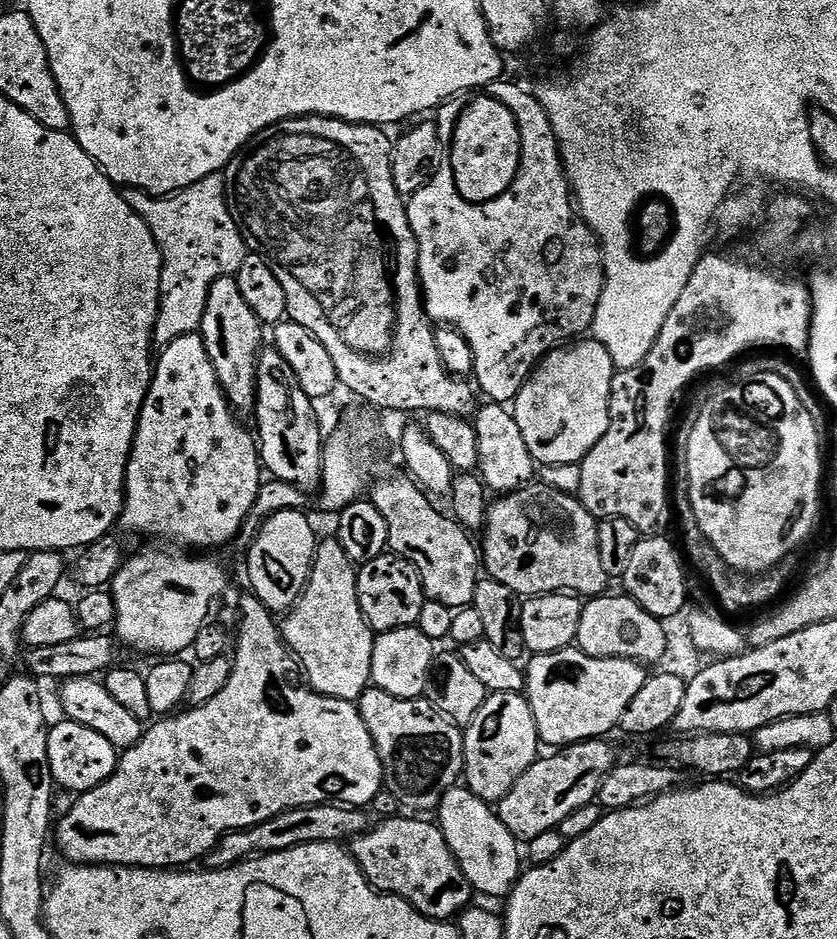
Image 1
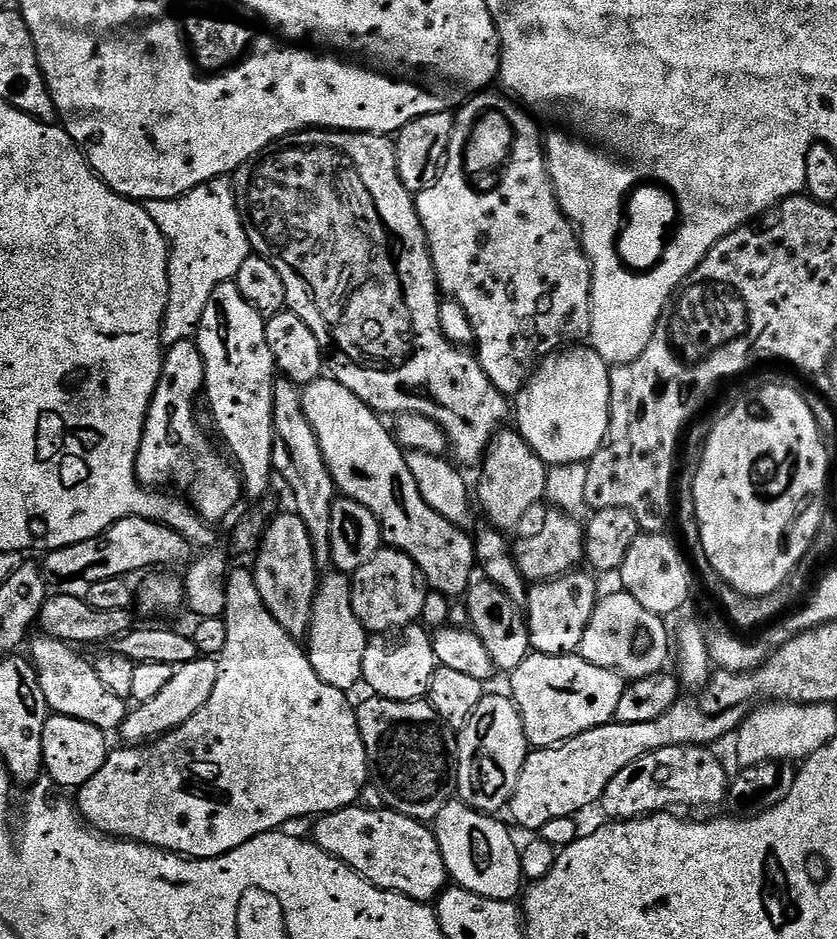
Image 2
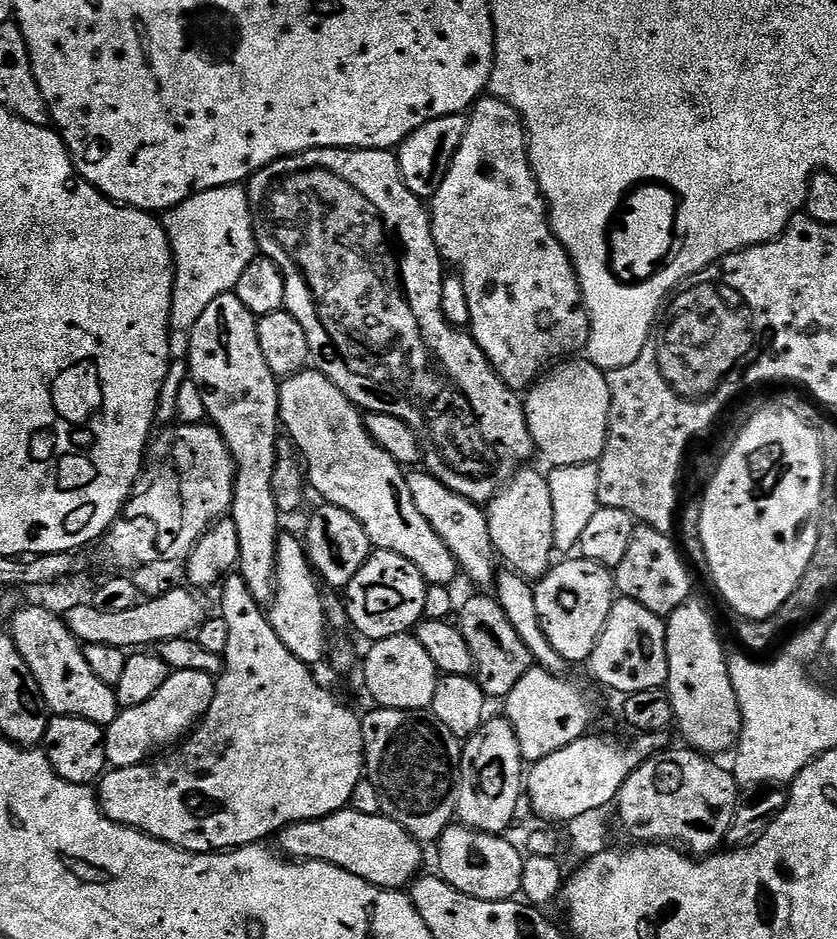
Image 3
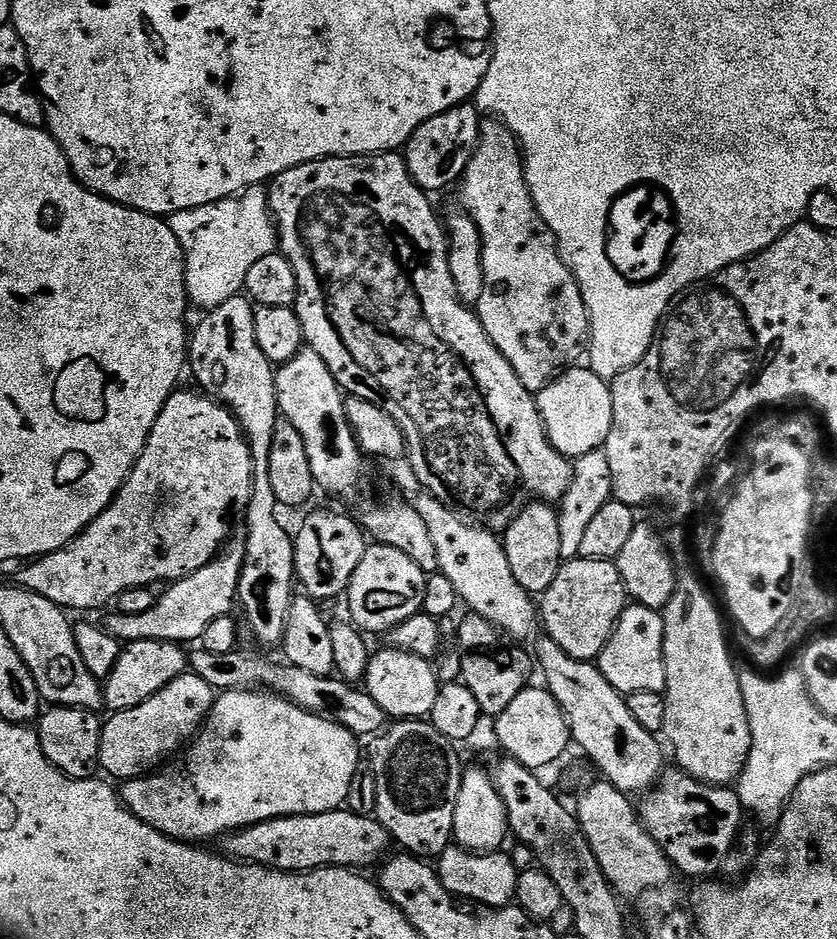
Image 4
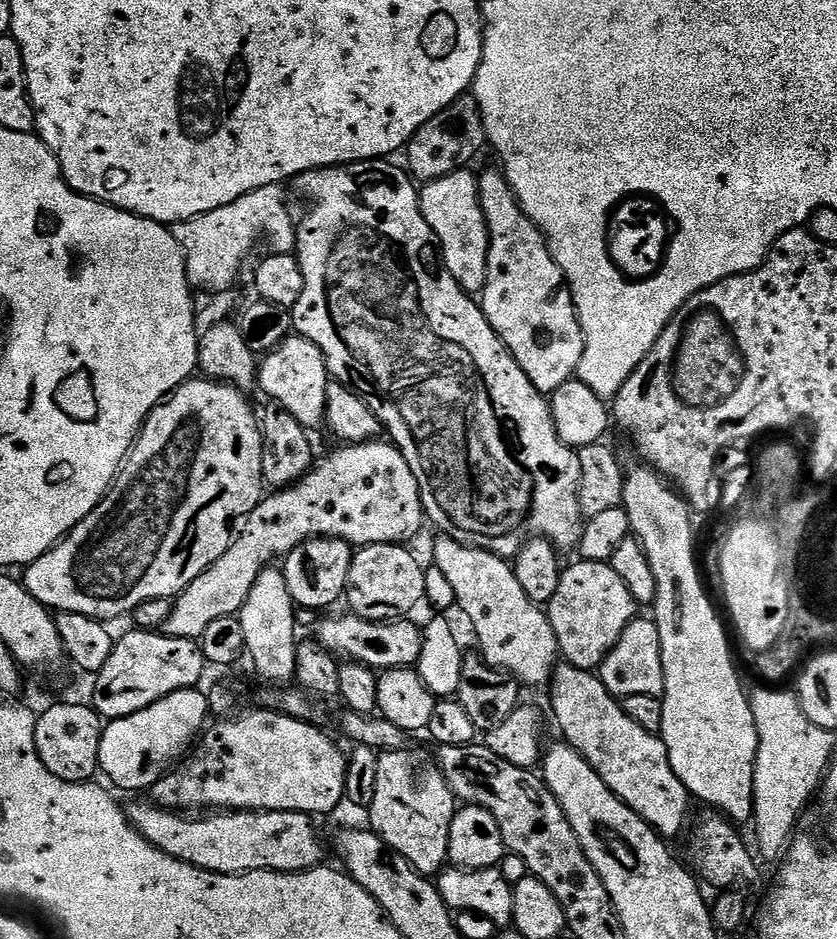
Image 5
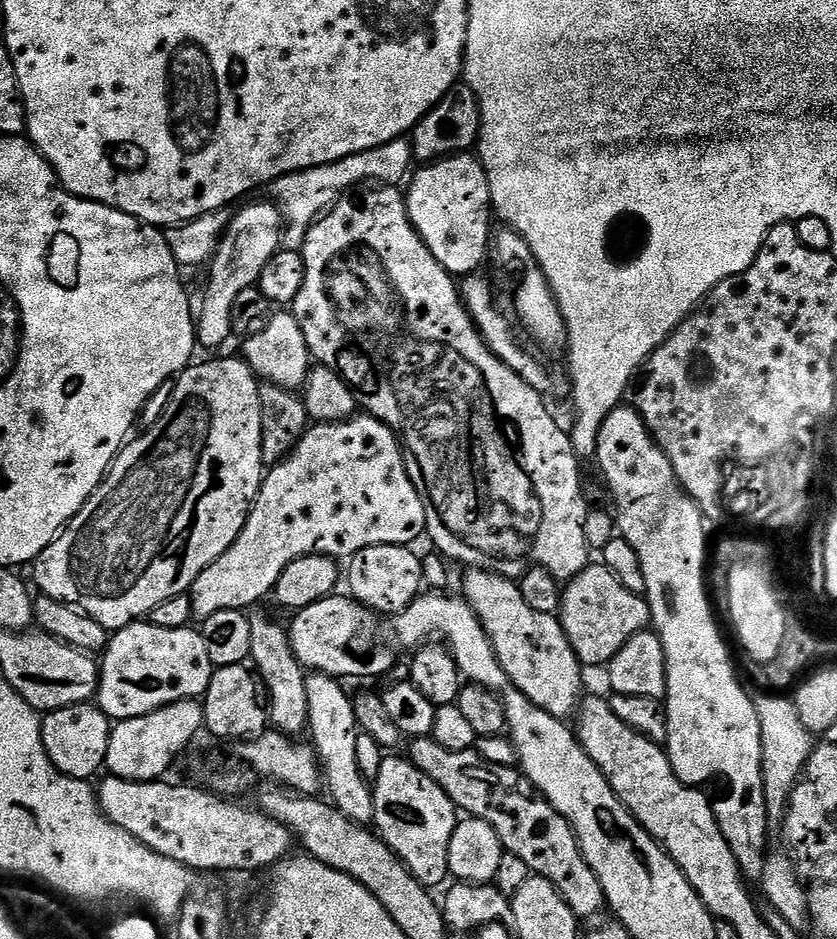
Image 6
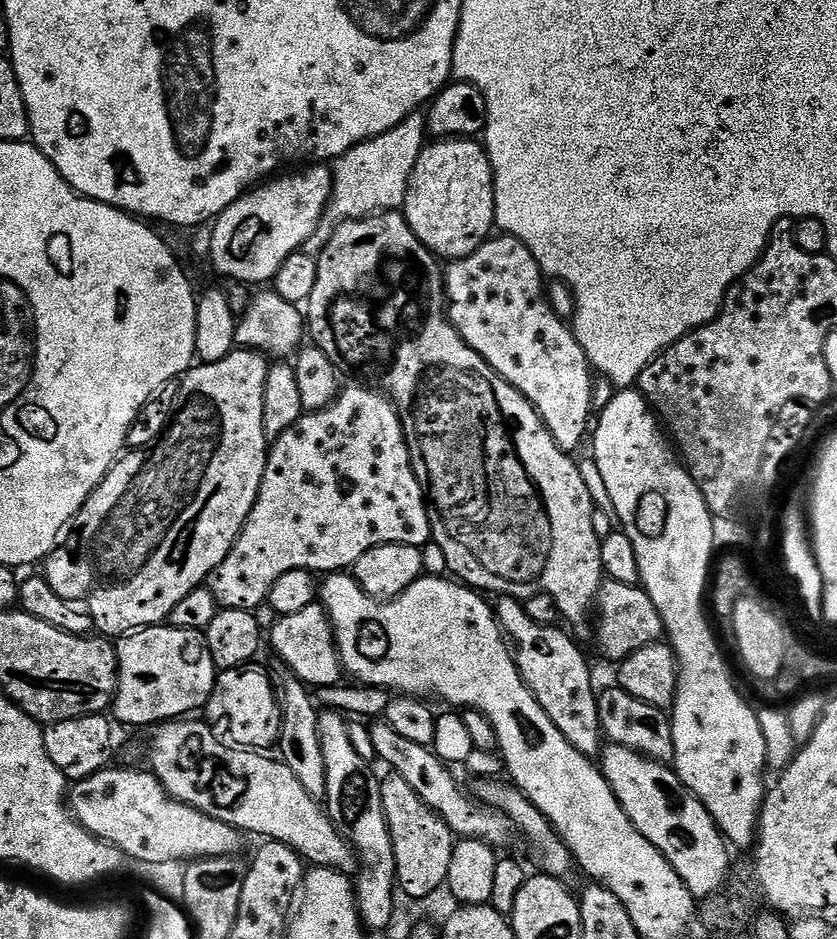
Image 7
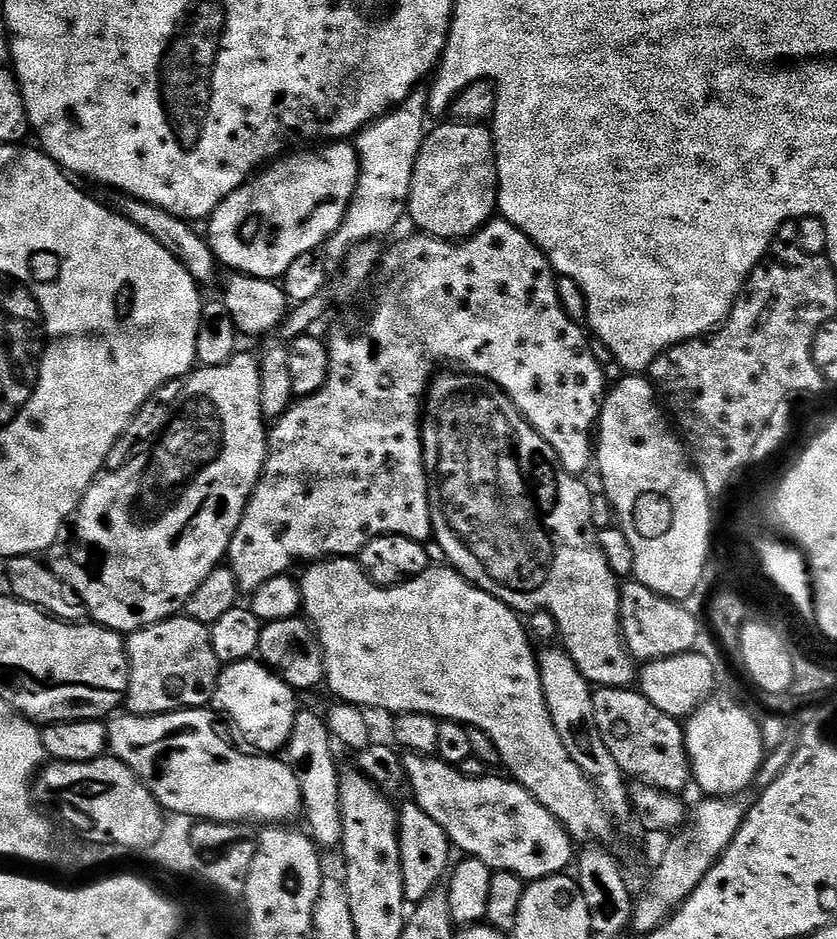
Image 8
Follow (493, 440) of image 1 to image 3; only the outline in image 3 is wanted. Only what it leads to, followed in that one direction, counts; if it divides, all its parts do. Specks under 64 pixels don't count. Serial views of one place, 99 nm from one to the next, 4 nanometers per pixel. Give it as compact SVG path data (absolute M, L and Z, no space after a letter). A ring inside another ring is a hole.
M525 466L497 492L486 505L490 542L496 547L497 557L504 560L511 571L527 580L537 581L548 573L554 560L554 502L550 502L547 475Z

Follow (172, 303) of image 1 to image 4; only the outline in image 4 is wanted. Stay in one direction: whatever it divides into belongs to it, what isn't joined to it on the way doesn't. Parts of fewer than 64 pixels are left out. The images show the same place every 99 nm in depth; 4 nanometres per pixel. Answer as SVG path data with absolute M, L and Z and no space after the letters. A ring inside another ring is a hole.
M260 186L210 206L175 212L170 223L184 248L184 285L189 301L203 310L217 308L241 295L250 266L278 248L276 226L268 210L268 193Z

